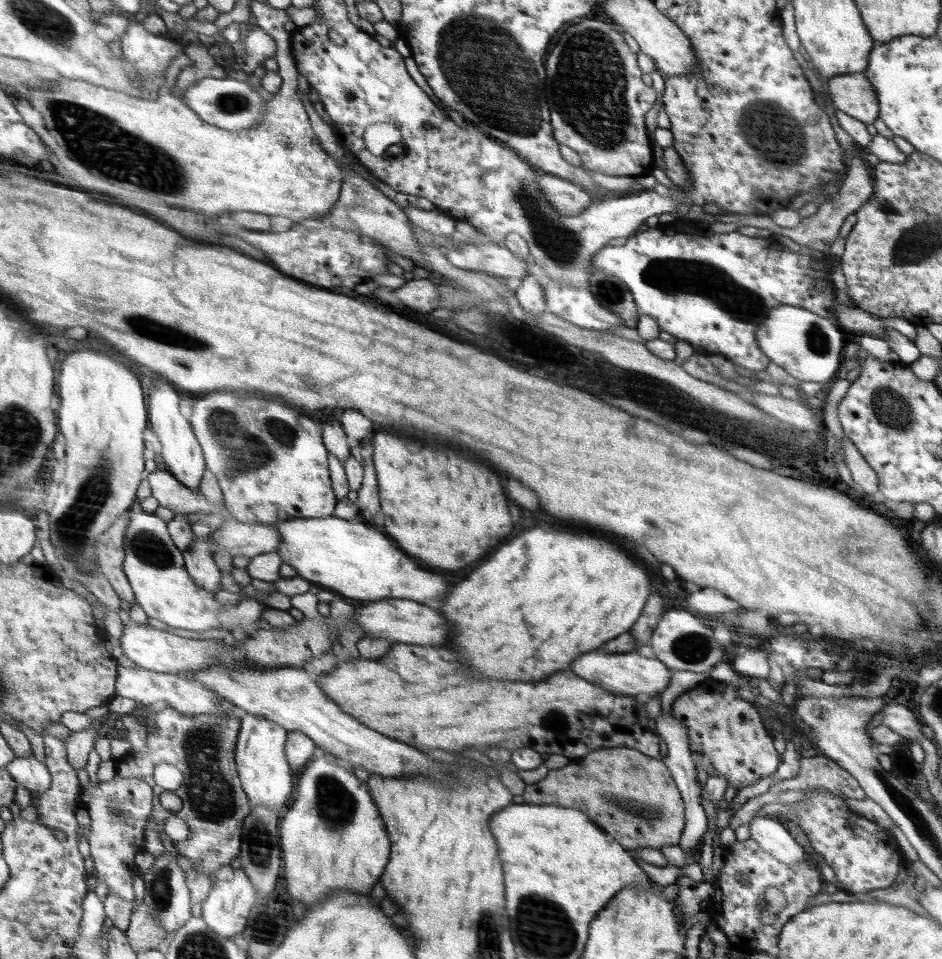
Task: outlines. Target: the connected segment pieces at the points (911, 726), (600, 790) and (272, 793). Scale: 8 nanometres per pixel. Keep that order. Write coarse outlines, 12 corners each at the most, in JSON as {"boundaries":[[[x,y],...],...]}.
{"boundaries":[[[888,702],[882,723],[915,744],[924,740],[916,716],[907,706]],[[607,748],[526,786],[624,848],[678,845],[686,804],[662,759]],[[245,713],[237,763],[251,807],[290,796],[290,732]]]}

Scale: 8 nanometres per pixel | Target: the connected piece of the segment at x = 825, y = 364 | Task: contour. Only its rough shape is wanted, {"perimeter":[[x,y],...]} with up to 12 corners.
{"perimeter":[[776,307],[759,347],[798,381],[829,383],[842,330],[805,308]]}

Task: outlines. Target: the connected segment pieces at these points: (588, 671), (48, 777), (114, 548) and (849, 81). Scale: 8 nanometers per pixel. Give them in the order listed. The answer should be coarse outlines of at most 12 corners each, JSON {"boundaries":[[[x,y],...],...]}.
{"boundaries":[[[586,652],[572,664],[617,695],[652,698],[670,684],[663,661]],[[18,756],[7,769],[19,784],[42,793],[53,785],[47,763]],[[132,510],[98,541],[102,570],[118,594],[138,603],[124,570]],[[864,72],[828,84],[834,108],[874,124],[879,94]]]}

